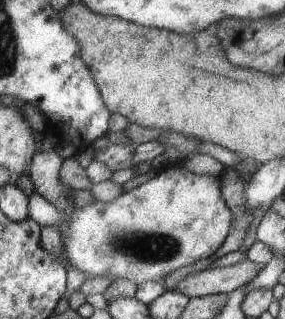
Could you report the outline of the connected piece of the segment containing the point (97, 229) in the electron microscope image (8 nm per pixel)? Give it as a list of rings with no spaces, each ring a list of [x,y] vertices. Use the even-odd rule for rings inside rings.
[[[181,160],[178,163],[171,163],[167,169],[163,169],[147,182],[129,190],[126,193],[121,193],[113,202],[104,203],[101,201],[94,200],[93,203],[88,203],[86,207],[74,208],[74,212],[71,215],[65,217],[61,215],[60,212],[50,205],[43,196],[41,196],[37,191],[34,191],[28,197],[28,216],[31,217],[40,226],[52,225],[56,226],[61,234],[61,239],[63,246],[66,248],[68,254],[68,260],[74,267],[77,267],[81,272],[88,274],[88,278],[95,278],[101,276],[114,276],[117,279],[129,279],[137,284],[142,282],[147,282],[147,280],[161,281],[162,277],[168,272],[170,274],[181,268],[182,266],[187,266],[188,264],[193,264],[197,260],[205,260],[205,258],[211,258],[219,247],[223,244],[225,237],[229,234],[229,228],[231,228],[232,215],[231,210],[227,207],[223,196],[221,195],[222,183],[219,176],[207,175],[207,174],[197,174],[189,171],[184,166],[184,161]]]

